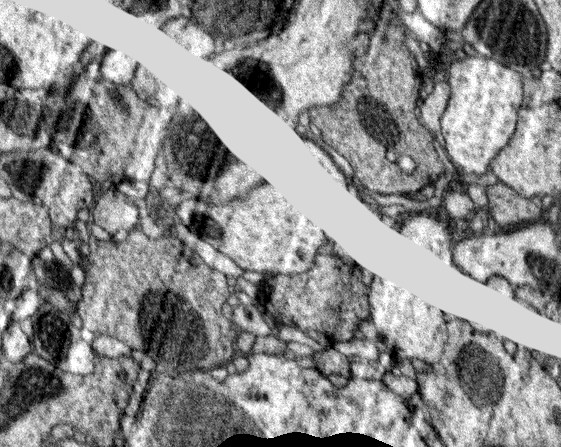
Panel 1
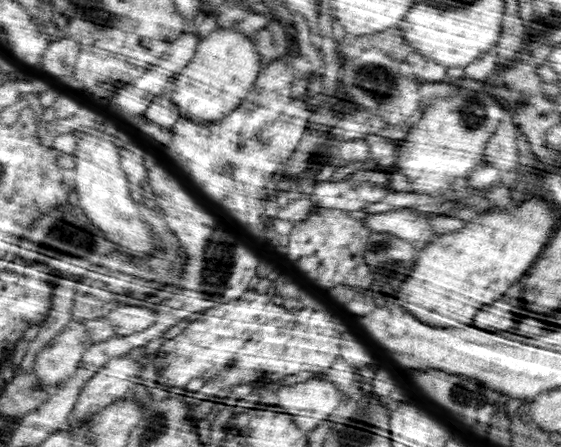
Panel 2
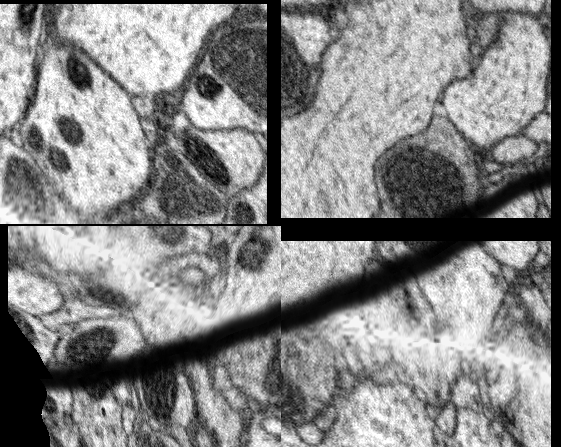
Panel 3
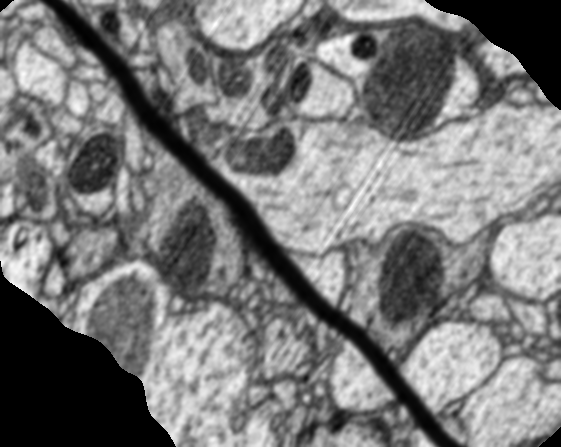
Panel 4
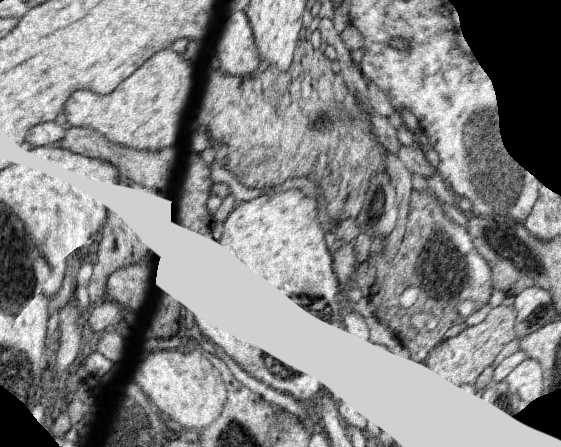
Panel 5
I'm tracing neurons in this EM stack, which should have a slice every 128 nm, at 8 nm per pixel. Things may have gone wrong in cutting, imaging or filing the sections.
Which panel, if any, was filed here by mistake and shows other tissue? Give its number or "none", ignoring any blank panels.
2

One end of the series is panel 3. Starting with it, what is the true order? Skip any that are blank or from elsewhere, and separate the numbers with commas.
3, 4, 1, 5

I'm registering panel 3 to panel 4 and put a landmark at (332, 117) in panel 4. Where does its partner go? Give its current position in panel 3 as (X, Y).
(250, 157)

